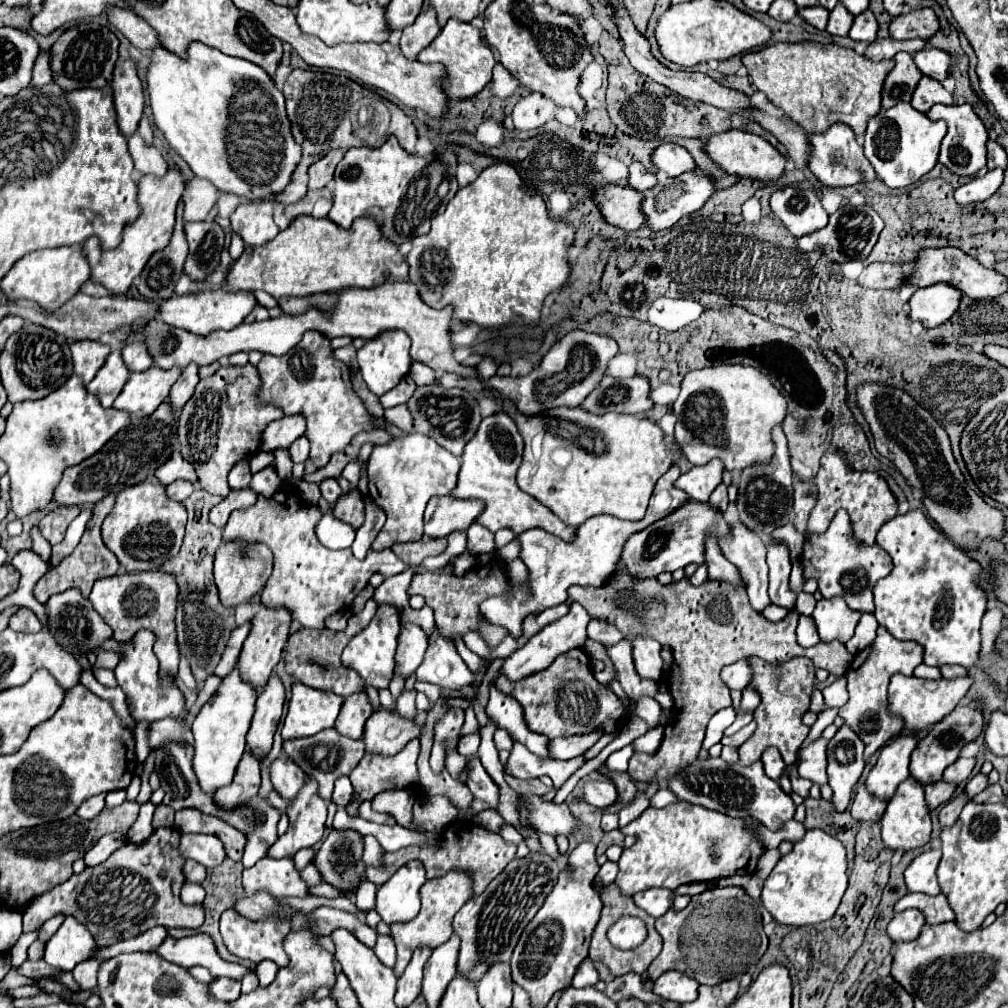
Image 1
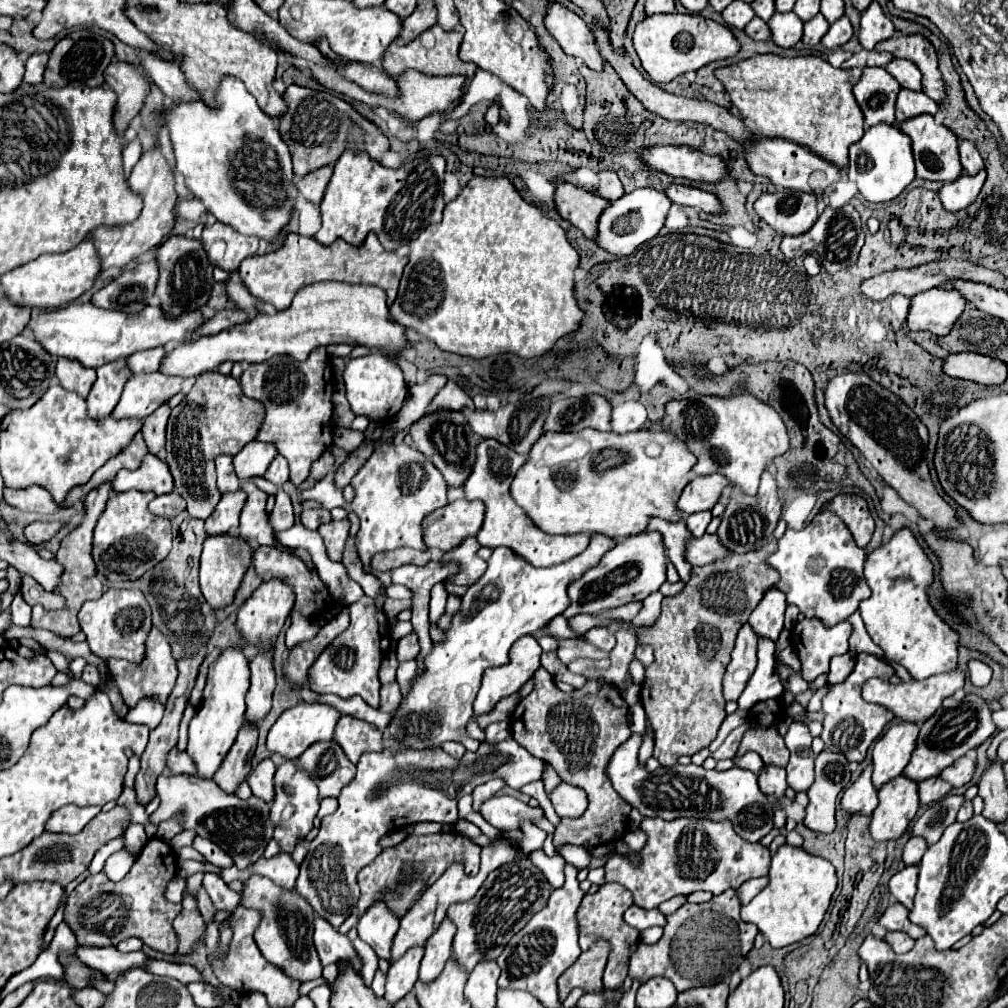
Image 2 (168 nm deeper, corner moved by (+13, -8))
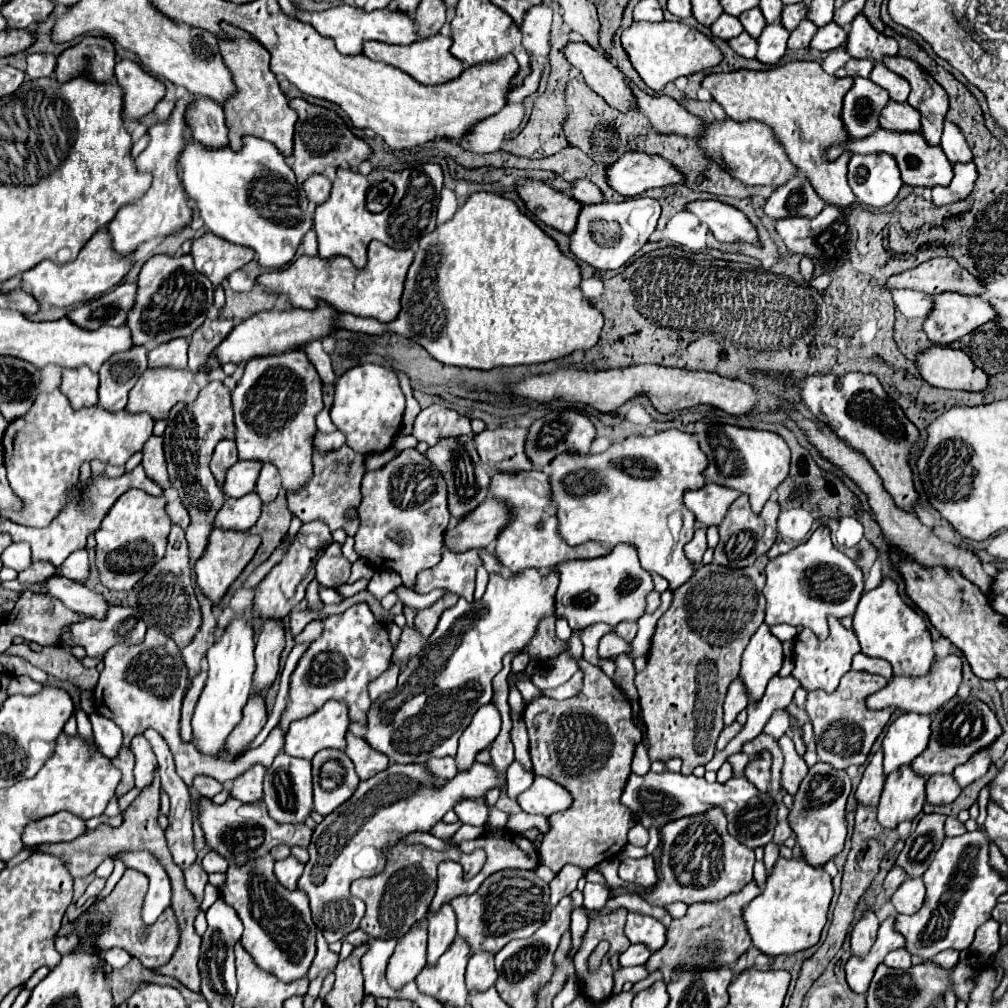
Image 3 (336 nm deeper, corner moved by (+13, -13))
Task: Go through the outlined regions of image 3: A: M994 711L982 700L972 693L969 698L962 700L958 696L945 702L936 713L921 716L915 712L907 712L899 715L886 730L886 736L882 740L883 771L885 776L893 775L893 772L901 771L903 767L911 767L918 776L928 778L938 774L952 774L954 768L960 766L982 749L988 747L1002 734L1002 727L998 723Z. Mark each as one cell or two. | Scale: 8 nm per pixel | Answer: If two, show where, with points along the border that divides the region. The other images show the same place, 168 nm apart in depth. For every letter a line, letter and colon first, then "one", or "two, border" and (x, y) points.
A: two, border (931, 715), (927, 745), (909, 766)

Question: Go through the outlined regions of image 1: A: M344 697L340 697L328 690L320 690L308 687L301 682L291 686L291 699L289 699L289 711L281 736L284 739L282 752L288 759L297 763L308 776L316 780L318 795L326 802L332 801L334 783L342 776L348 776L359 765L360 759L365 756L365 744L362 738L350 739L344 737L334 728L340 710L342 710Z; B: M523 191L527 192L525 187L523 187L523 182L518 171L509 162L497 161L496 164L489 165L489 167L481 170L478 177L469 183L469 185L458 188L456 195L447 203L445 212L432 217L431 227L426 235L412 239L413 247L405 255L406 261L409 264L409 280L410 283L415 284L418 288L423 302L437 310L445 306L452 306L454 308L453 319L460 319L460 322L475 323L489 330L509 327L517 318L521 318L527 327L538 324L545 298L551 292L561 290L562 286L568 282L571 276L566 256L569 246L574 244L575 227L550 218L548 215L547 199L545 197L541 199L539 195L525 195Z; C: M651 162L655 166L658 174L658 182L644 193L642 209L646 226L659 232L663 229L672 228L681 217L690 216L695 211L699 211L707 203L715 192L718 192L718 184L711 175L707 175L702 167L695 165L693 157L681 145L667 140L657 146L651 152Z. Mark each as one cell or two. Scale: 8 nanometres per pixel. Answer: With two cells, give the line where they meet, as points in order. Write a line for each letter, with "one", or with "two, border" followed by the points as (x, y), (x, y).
A: two, border (333, 728), (320, 730), (308, 737), (284, 740)
B: one
C: two, border (696, 168), (685, 170), (676, 176), (668, 176), (661, 171), (657, 172)

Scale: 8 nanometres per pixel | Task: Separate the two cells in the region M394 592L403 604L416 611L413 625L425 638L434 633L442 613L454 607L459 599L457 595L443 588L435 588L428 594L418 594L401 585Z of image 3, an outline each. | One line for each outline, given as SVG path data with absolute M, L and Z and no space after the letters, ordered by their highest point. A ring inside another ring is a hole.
M403 585L395 588L394 592L398 595L398 599L403 604L415 611L432 606L432 604L441 600L447 594L447 590L444 590L443 588L435 588L428 592L428 594L418 594L413 592L413 589L406 589Z
M447 592L441 600L436 601L432 606L416 611L413 624L415 629L419 630L423 637L429 637L436 630L442 613L448 608L454 607L458 599L459 597L454 593Z

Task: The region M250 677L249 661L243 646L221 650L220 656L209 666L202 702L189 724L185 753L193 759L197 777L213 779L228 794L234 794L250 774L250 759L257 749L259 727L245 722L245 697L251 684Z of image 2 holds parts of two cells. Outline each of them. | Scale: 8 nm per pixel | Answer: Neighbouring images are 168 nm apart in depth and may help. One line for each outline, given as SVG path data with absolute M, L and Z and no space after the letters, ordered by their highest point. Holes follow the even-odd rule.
M243 646L221 650L220 656L210 664L202 702L196 708L189 724L188 747L185 750L197 768L197 777L213 779L214 773L230 752L238 730L241 730L245 723L245 697L251 684L250 677L249 661L244 655Z
M245 722L230 752L223 759L221 767L214 773L213 781L222 791L234 794L251 772L250 759L253 759L259 738L259 727Z

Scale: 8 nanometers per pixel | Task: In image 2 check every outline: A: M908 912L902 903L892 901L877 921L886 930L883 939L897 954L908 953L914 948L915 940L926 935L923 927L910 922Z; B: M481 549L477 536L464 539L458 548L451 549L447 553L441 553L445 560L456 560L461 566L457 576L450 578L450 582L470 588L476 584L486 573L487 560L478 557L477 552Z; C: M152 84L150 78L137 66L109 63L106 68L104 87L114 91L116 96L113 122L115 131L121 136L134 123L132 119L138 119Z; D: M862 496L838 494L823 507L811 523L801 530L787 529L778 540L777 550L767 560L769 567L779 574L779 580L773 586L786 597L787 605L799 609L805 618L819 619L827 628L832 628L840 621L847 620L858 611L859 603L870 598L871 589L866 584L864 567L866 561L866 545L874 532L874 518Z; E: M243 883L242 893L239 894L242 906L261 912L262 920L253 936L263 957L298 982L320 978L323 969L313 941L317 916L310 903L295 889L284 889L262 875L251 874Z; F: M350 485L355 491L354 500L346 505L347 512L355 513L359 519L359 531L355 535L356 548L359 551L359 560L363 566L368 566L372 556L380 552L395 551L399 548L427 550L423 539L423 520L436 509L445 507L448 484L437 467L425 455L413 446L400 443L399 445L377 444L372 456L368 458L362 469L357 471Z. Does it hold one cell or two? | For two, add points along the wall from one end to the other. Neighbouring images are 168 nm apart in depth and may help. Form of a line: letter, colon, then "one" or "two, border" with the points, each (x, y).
A: two, border (886, 932), (897, 930), (904, 932), (914, 940)
B: one
C: one
D: two, border (823, 511), (830, 510), (833, 512), (849, 530), (853, 540), (864, 548)
E: one
F: one

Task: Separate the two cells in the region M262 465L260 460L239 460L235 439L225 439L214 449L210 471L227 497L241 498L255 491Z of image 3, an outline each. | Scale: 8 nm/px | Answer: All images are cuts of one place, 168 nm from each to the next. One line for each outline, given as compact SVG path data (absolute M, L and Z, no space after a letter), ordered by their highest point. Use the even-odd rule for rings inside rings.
M225 439L218 442L211 456L210 471L219 486L223 487L228 470L236 462L239 462L239 458L235 439Z
M239 460L228 470L223 489L227 497L241 498L255 491L256 481L263 462L260 460Z

